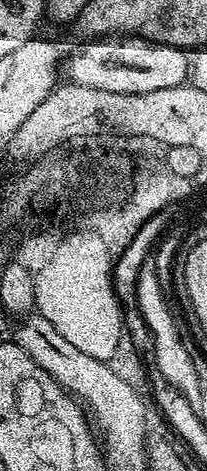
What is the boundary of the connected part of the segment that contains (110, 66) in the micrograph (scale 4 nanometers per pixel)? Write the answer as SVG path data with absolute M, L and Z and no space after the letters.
M106 36L86 41L84 45L70 60L67 78L87 88L120 94L142 94L155 92L159 88L186 85L191 74L190 55L179 46L149 42L136 36Z

